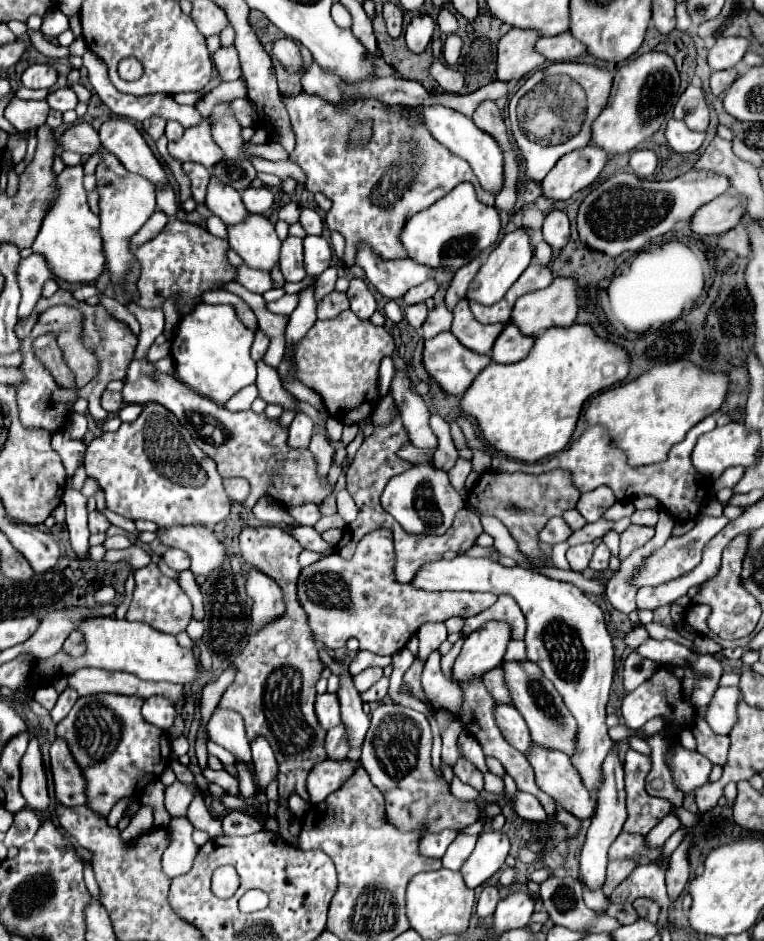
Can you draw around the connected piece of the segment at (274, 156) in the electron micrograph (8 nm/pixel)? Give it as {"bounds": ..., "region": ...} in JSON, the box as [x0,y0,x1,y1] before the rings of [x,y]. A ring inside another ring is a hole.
{"bounds":[245,141,287,161],"region":[[[269,141],[265,145],[247,143],[245,151],[247,151],[247,155],[257,155],[257,157],[263,157],[263,159],[269,159],[269,161],[283,161],[283,159],[287,159],[287,151],[279,143],[273,143],[273,141]]]}

